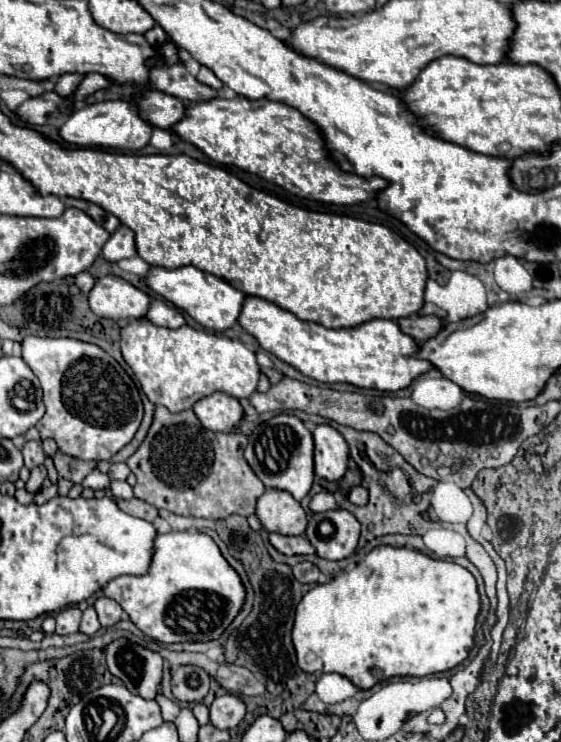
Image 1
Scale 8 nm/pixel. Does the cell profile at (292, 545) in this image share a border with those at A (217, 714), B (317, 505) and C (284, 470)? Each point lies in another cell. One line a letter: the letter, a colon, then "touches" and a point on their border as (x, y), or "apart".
A: apart
B: apart
C: apart

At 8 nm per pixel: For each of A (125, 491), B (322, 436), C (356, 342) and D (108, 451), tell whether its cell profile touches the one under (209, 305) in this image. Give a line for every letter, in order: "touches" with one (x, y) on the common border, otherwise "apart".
A: apart
B: apart
C: touches (240, 309)
D: apart

